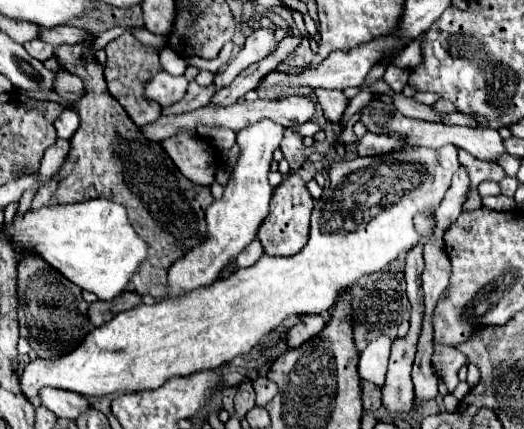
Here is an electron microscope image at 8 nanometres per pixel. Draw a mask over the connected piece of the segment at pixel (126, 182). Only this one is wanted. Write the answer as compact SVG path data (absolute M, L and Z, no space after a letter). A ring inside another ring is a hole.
M94 38L84 40L76 46L58 46L54 50L54 58L60 68L70 74L82 76L86 96L104 96L108 98L108 106L104 112L102 106L74 106L78 112L80 128L70 138L70 154L62 166L62 170L46 182L32 200L32 210L52 204L74 204L86 202L92 198L106 198L116 204L122 204L128 212L128 220L136 232L148 242L148 258L138 268L138 274L130 280L132 288L140 296L152 296L162 300L168 296L166 274L168 268L180 260L192 246L198 246L206 238L206 208L212 204L212 194L208 186L196 186L186 180L162 146L158 142L148 142L140 136L138 126L126 116L126 110L110 96L102 66L96 56L90 52ZM106 118L108 122L104 122ZM88 120L88 122L86 122Z

